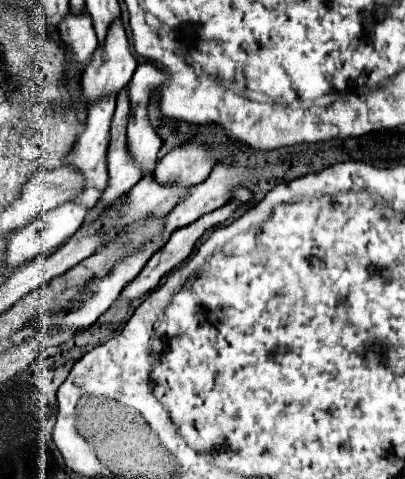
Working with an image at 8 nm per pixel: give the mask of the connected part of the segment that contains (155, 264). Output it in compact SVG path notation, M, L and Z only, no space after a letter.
M229 200L227 204L223 204L221 208L217 208L215 212L209 212L207 216L201 216L199 220L195 220L195 222L187 224L185 228L175 230L175 232L171 234L171 238L165 242L165 246L161 246L161 248L155 252L155 258L151 258L151 260L145 264L145 268L141 270L141 274L139 274L135 280L131 280L131 284L127 284L127 286L123 288L121 298L135 300L135 298L139 298L139 296L143 296L143 294L151 292L153 288L157 288L159 280L161 280L165 274L169 274L175 266L179 266L183 260L187 260L187 256L193 252L195 242L197 242L197 240L199 240L207 230L211 230L211 228L215 228L215 226L219 226L219 224L225 224L229 218L233 218L233 216L237 214L237 210L239 210L239 208L241 208L241 206L239 206L239 202L237 202L237 200Z

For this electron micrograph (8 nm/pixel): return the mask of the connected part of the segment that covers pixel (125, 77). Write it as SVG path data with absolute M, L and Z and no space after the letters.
M117 18L115 22L109 24L109 30L107 30L107 38L105 38L103 48L97 48L93 52L89 64L87 64L85 72L83 72L83 94L85 94L87 102L97 100L99 96L105 96L105 94L119 92L123 86L129 84L135 68L137 68L137 58L131 54L131 48L129 48L129 40L127 40L123 22L121 22L121 18Z

